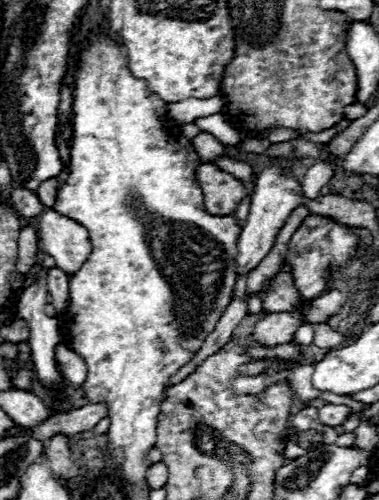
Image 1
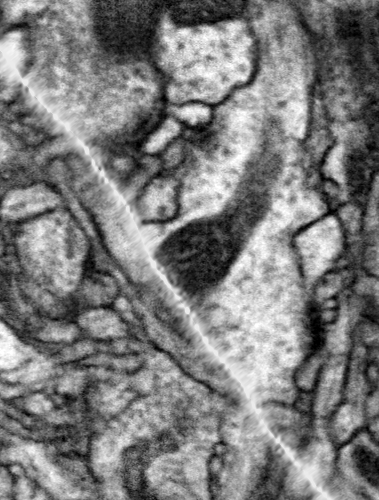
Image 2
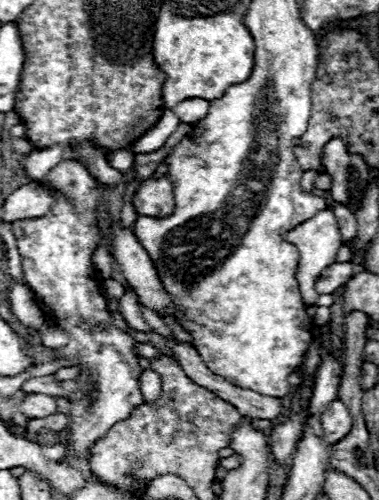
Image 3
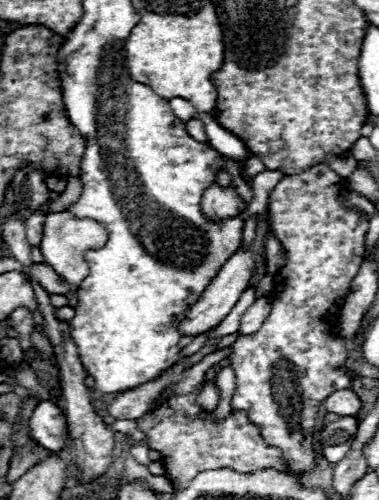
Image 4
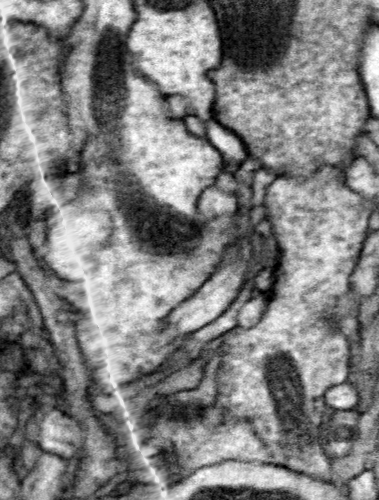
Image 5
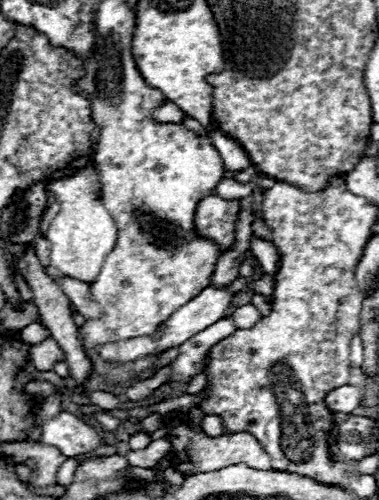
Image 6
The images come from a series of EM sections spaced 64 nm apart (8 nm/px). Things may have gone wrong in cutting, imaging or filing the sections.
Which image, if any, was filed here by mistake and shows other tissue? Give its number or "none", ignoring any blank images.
none

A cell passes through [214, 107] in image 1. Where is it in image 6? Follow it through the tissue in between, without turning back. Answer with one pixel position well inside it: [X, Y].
[170, 113]

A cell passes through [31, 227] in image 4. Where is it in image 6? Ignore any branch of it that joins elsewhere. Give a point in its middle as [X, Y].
[42, 246]

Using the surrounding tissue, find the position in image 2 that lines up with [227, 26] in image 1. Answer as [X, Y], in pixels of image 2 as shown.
[154, 30]

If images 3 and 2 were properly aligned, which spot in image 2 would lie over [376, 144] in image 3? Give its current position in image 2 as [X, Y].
[378, 148]

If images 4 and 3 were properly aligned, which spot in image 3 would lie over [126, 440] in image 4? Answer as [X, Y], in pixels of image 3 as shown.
[252, 440]

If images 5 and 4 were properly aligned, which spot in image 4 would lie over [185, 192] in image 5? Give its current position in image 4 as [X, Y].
[186, 196]

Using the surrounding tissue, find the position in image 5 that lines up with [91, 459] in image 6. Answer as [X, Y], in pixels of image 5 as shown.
[92, 463]

